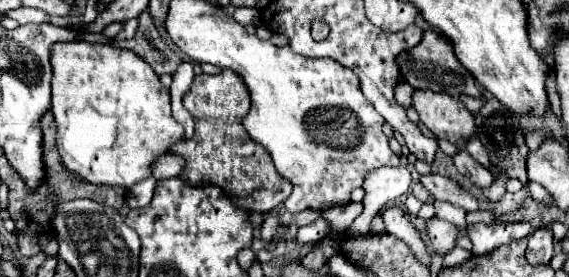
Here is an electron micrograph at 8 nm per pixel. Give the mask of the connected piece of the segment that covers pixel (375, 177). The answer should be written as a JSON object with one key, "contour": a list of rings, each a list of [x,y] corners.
{"contour":[[[377,168],[365,178],[365,198],[363,212],[353,220],[345,234],[367,234],[373,216],[379,208],[399,196],[403,196],[411,186],[411,172],[407,168]]]}

